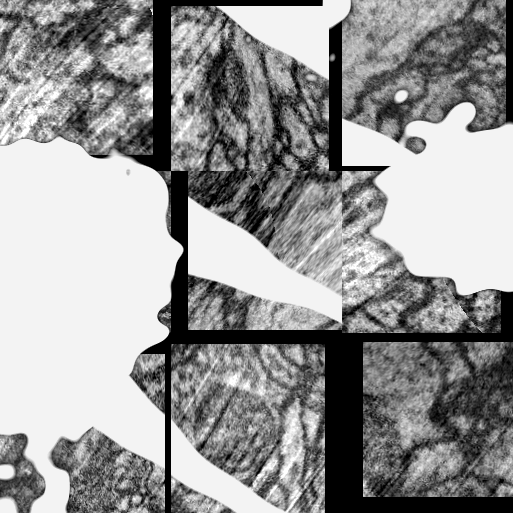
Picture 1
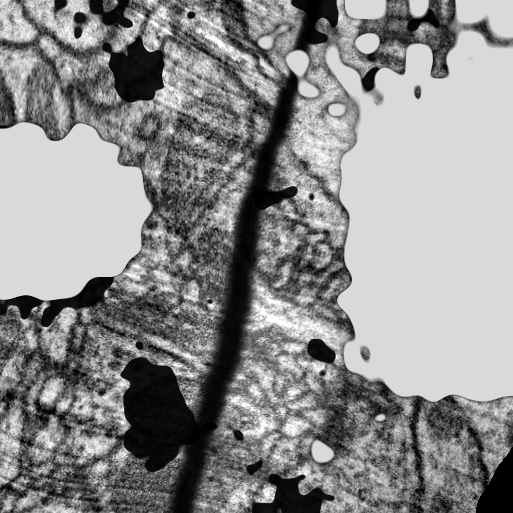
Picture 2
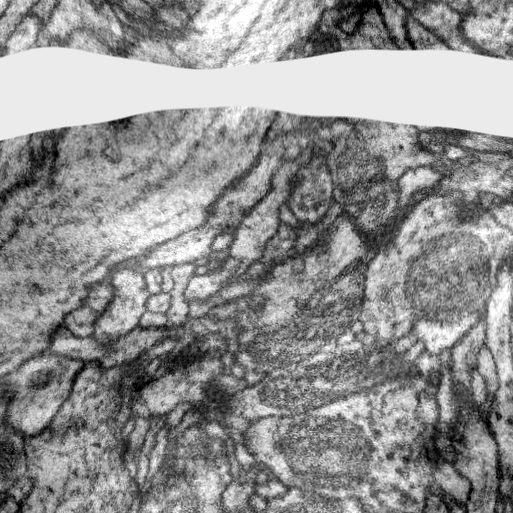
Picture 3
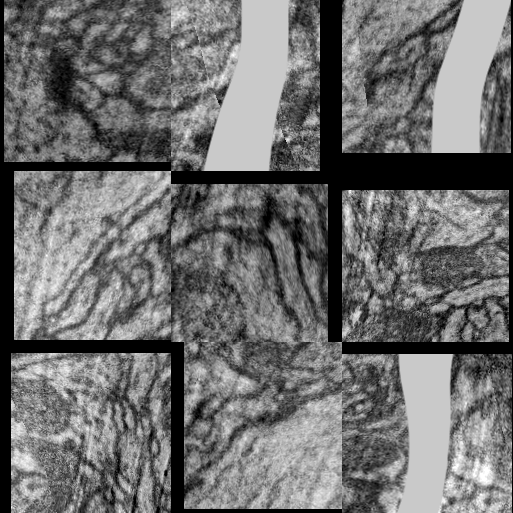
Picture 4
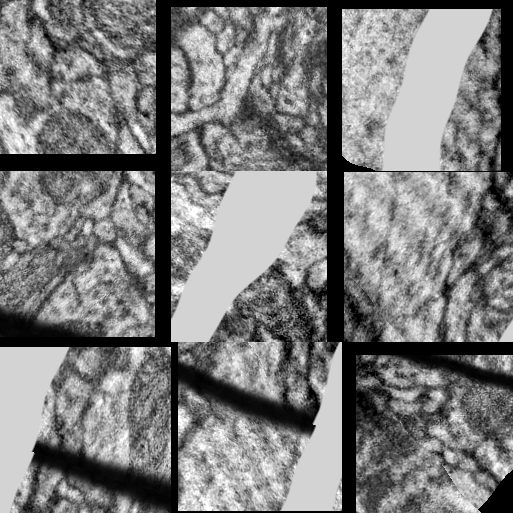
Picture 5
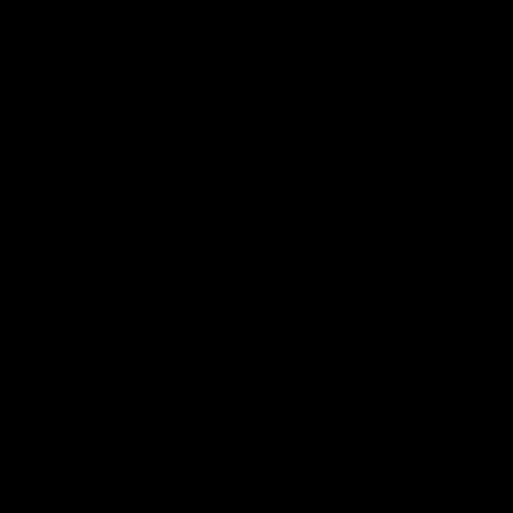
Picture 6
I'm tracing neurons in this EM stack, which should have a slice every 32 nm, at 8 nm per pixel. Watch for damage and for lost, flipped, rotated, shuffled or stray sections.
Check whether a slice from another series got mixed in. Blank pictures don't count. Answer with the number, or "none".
none

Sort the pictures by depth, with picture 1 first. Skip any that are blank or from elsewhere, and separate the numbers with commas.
1, 3, 5, 2, 4

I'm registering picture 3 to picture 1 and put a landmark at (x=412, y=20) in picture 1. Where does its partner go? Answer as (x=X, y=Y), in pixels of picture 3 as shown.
(x=262, y=52)

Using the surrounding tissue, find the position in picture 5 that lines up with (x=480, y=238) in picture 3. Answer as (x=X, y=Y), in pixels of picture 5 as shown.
(x=69, y=109)

